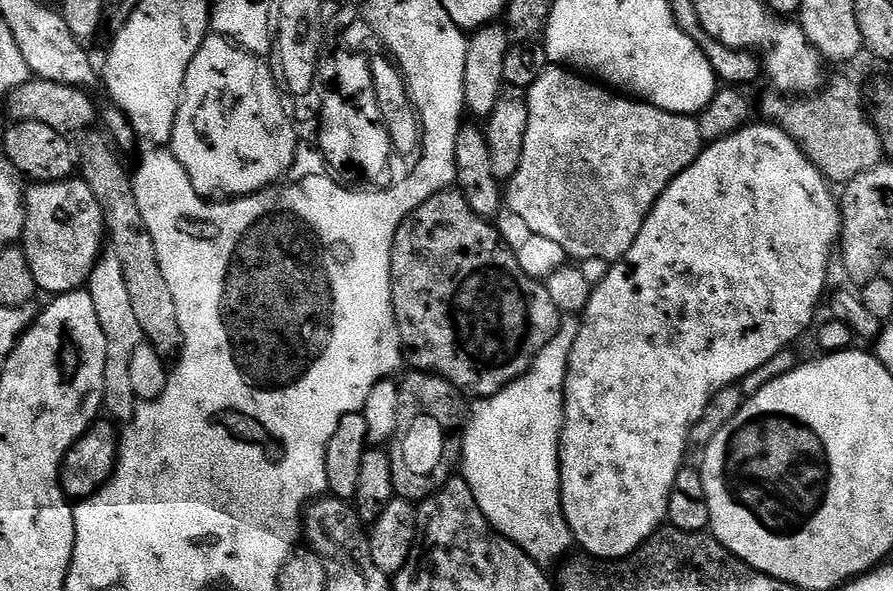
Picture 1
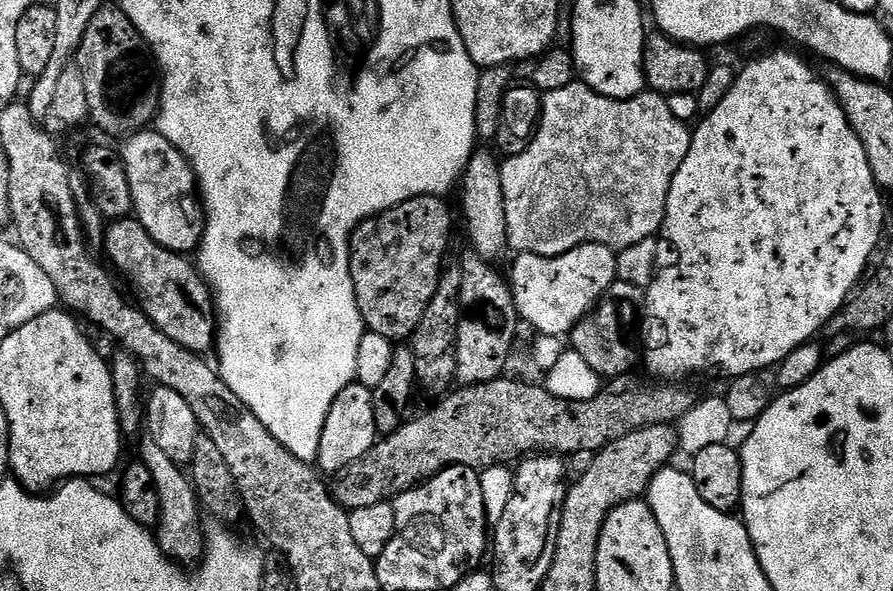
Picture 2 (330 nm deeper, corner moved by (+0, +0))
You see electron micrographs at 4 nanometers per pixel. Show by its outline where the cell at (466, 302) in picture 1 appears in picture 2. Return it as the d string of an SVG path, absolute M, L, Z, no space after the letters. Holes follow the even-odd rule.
M419 196L418 198L410 198L406 202L402 202L398 206L388 208L385 212L379 212L377 216L371 216L368 220L364 220L360 225L352 231L352 241L350 242L350 274L354 282L354 298L358 302L358 310L364 319L364 327L374 334L382 334L382 338L393 342L404 342L411 337L412 332L418 326L418 322L422 318L422 314L426 310L426 306L430 306L430 298L434 298L434 290L438 290L438 282L440 275L444 273L448 256L448 243L452 240L452 212L448 209L447 199L438 196Z

